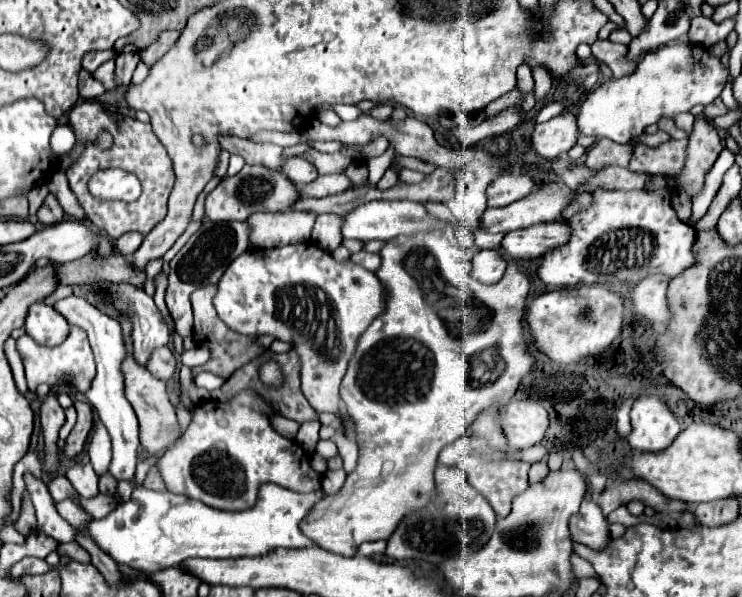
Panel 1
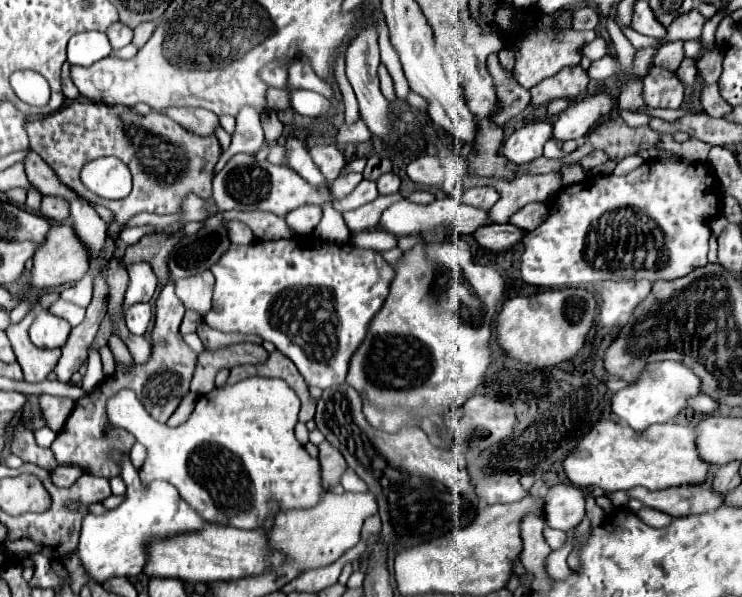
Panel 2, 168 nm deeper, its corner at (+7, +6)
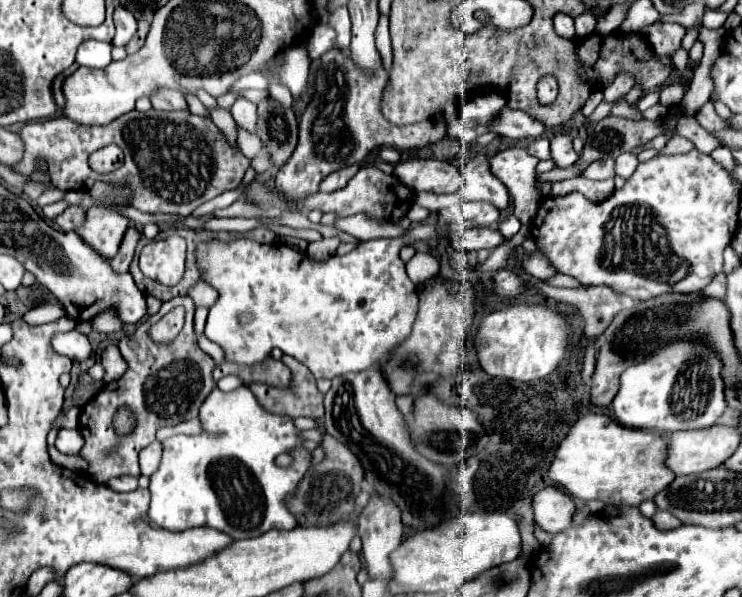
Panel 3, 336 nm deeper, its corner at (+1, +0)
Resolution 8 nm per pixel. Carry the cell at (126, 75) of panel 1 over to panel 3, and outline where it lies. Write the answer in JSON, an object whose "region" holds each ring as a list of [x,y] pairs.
{"region":[[[115,4],[113,20],[115,20],[115,28],[117,28],[117,34],[113,38],[113,46],[125,46],[133,38],[133,34],[137,32],[137,20],[121,4]]]}

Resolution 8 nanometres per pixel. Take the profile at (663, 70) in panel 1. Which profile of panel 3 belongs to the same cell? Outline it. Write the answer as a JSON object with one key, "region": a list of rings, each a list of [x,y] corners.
{"region":[[[557,134],[557,136],[551,138],[551,160],[555,162],[557,168],[567,168],[567,166],[577,162],[577,160],[573,160],[571,136]]]}

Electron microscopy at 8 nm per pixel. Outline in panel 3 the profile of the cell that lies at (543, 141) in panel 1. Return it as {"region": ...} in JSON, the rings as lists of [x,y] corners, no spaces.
{"region":[[[507,148],[489,158],[489,170],[507,186],[515,206],[513,214],[519,218],[523,228],[531,226],[541,200],[541,194],[535,188],[537,162],[539,160],[527,154],[525,148]]]}

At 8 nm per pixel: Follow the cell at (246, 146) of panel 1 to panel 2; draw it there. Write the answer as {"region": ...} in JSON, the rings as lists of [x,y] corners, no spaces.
{"region":[[[169,108],[165,114],[197,136],[213,136],[219,126],[219,118],[203,108]]]}

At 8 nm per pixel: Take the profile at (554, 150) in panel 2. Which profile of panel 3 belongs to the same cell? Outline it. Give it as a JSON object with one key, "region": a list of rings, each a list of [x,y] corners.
{"region":[[[543,136],[543,138],[537,138],[533,140],[529,146],[527,146],[527,152],[537,156],[539,160],[547,160],[549,158],[549,140]]]}

